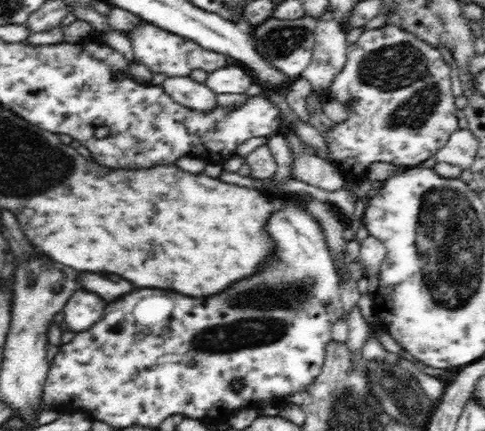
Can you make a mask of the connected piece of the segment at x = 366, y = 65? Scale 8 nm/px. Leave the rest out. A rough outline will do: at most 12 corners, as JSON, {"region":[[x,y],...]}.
{"region":[[402,27],[364,29],[324,94],[345,182],[411,167],[458,129],[450,67]]}

